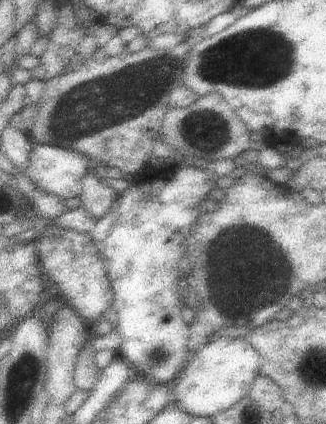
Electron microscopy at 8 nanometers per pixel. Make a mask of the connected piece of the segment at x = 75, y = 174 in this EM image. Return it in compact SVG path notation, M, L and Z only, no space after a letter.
M34 143L24 175L36 187L62 199L81 193L81 179L93 163L84 152Z

